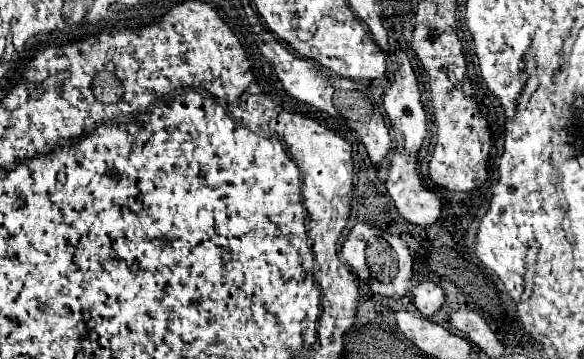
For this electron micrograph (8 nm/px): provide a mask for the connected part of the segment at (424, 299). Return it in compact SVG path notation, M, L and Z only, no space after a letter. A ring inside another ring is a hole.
M423 281L417 287L413 287L411 295L413 295L413 303L419 309L419 313L429 319L445 305L443 289L431 281Z

